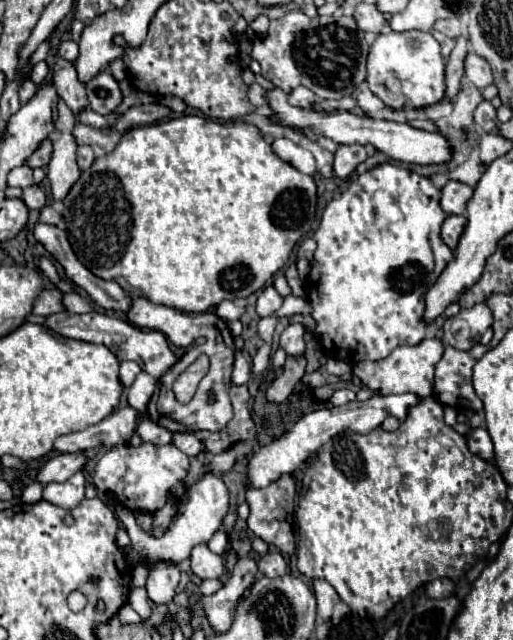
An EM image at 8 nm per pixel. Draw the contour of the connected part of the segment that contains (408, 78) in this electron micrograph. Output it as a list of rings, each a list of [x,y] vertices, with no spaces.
[[[388,32],[378,34],[368,54],[368,88],[392,110],[404,110],[410,102],[424,108],[446,96],[446,74],[440,44],[428,32]]]

